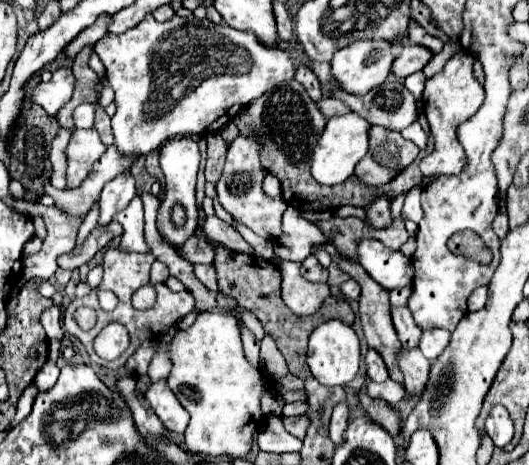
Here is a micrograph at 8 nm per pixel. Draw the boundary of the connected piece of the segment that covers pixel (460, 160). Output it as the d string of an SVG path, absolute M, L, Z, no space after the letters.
M460 49L446 61L446 65L442 67L440 73L436 73L432 79L426 81L422 101L424 101L424 115L430 123L430 133L434 135L434 151L428 157L424 157L420 163L424 177L428 177L428 175L458 175L460 171L464 171L464 167L468 163L464 149L462 149L460 141L456 139L456 127L462 121L466 121L468 117L472 117L484 103L484 89L474 79L472 63L474 63L474 57L468 51Z

